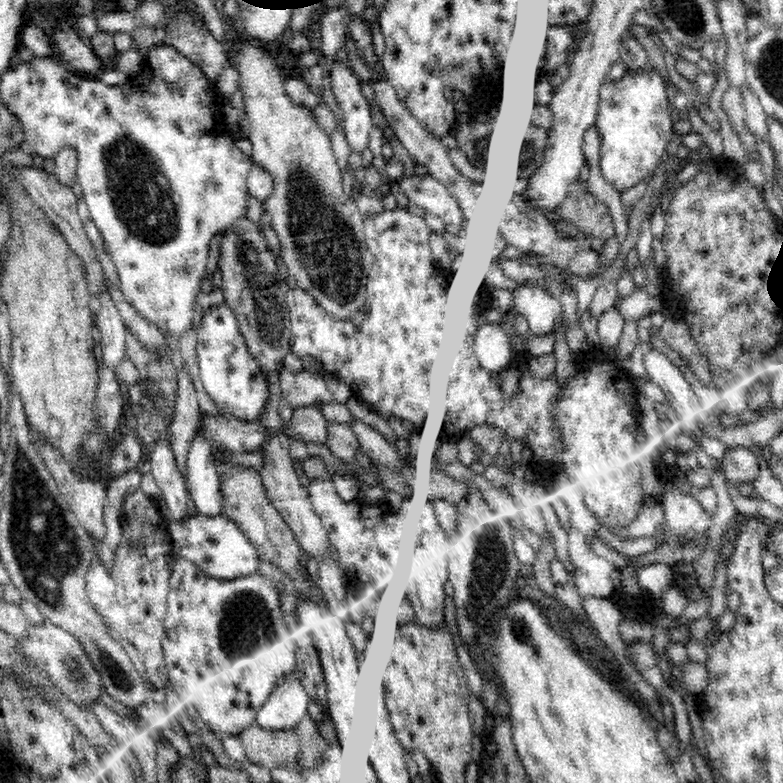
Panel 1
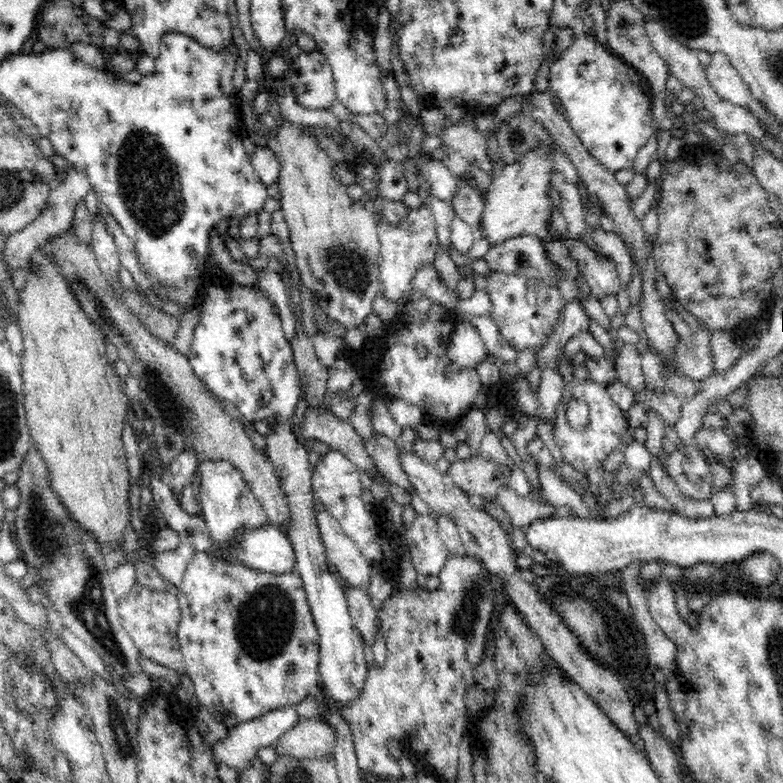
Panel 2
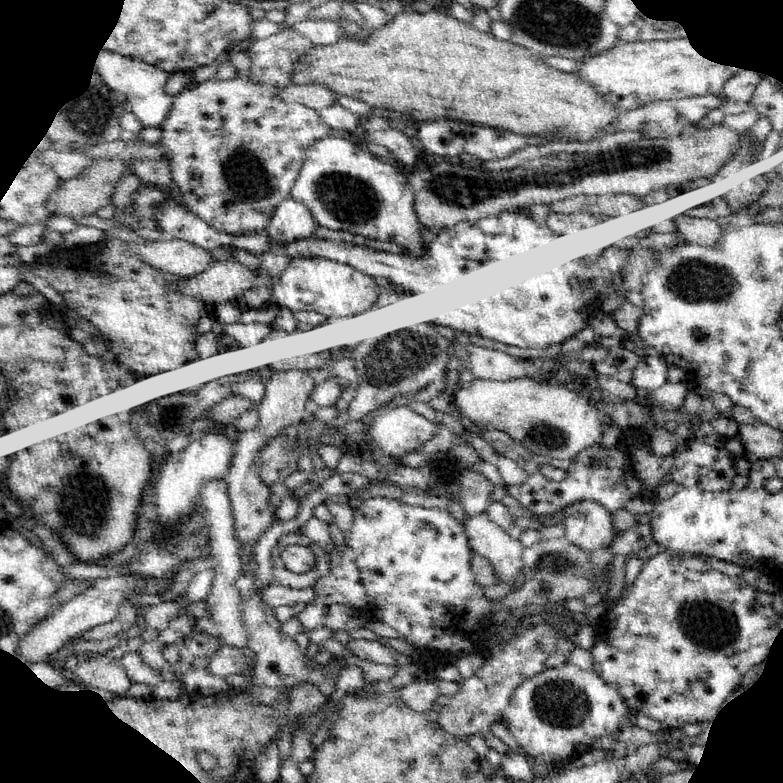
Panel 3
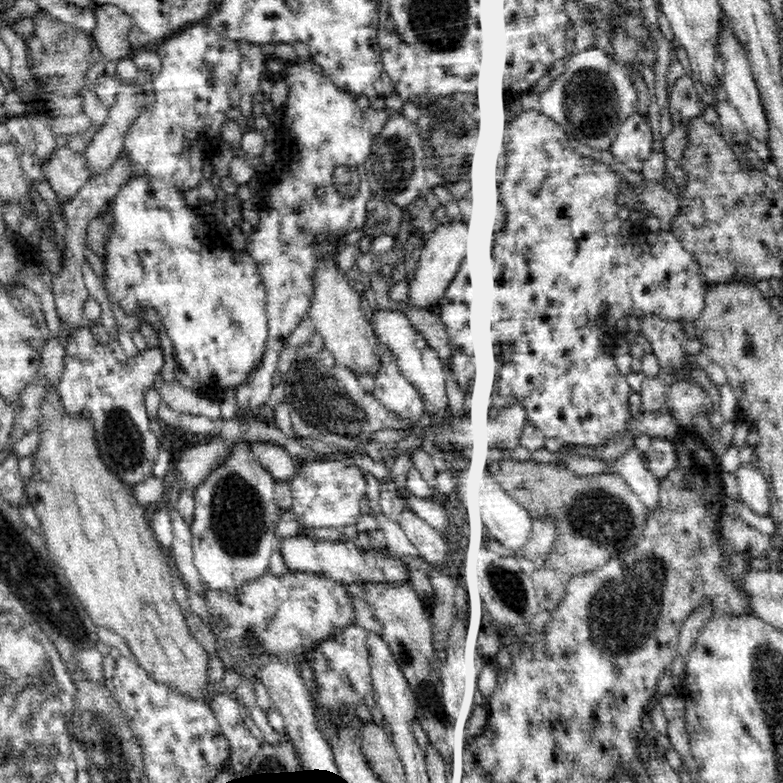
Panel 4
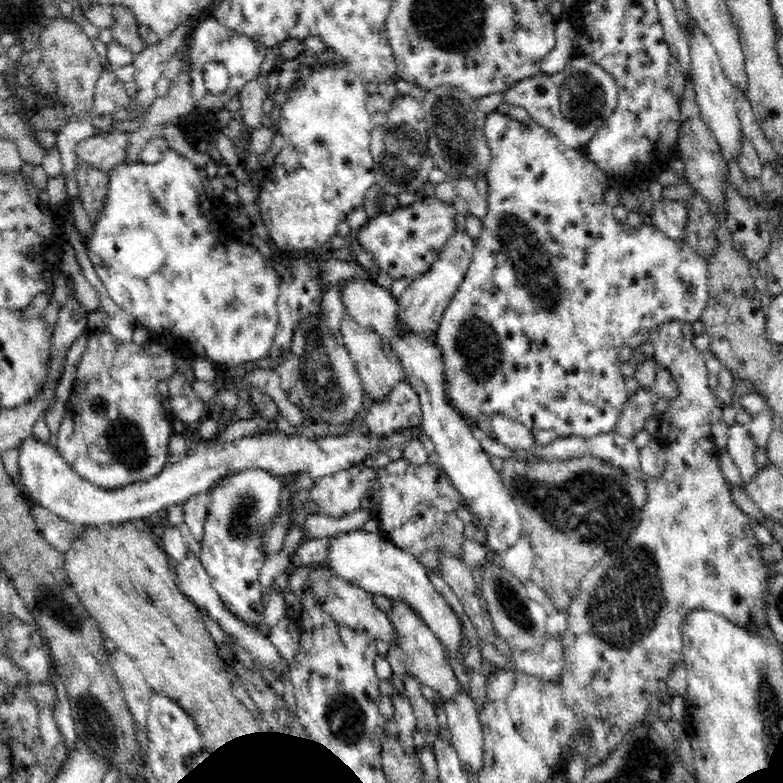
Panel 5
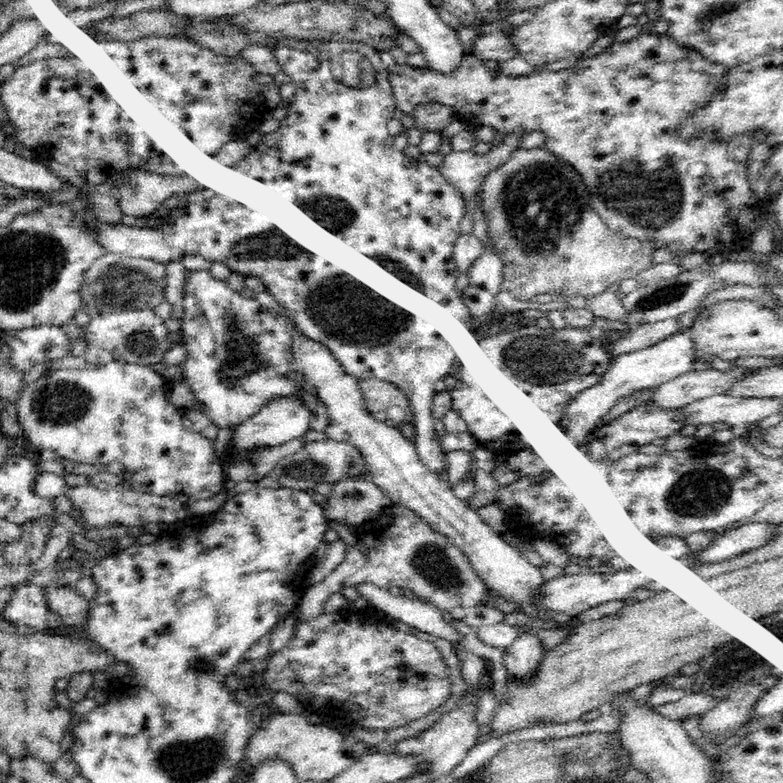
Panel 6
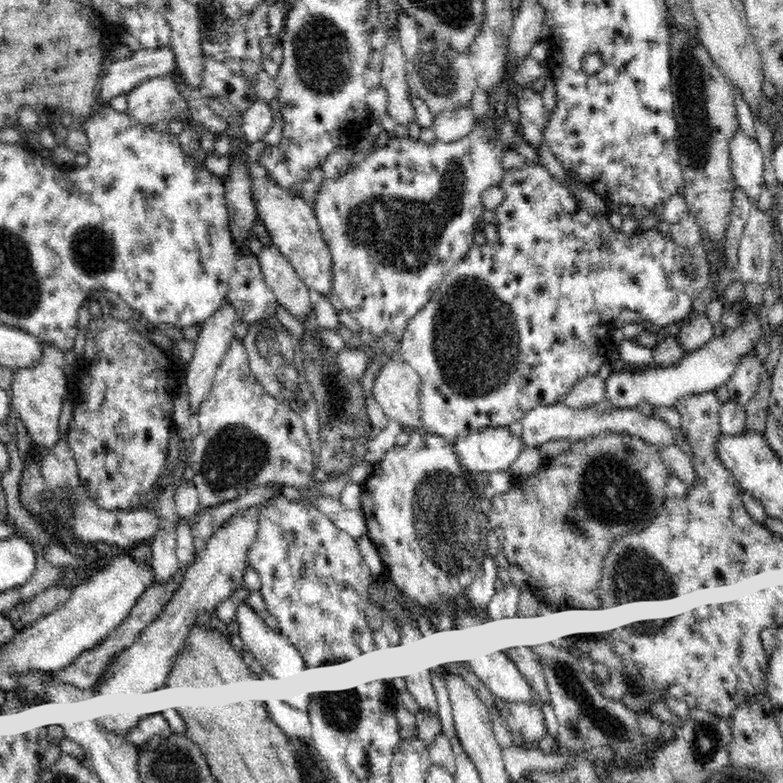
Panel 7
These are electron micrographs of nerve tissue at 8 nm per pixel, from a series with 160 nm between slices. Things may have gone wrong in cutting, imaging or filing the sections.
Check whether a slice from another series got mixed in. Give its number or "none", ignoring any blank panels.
none

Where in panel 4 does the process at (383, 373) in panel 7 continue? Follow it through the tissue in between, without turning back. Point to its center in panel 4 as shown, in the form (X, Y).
(340, 318)

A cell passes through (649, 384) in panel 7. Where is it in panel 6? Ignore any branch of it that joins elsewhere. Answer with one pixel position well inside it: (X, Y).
(408, 7)

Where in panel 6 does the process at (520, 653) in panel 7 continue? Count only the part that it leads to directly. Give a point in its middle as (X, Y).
(649, 334)

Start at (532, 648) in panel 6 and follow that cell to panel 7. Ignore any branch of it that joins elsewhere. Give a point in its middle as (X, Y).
(96, 608)

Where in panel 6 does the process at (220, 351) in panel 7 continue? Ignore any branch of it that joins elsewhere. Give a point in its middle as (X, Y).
(423, 615)

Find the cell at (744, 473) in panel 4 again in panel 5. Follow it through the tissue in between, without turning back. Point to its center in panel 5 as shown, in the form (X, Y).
(742, 446)

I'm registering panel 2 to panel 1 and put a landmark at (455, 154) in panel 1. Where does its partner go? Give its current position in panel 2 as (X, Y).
(471, 155)

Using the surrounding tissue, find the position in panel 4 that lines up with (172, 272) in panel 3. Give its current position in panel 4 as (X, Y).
(388, 636)

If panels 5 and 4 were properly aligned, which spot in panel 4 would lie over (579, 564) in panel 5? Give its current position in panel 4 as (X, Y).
(582, 564)

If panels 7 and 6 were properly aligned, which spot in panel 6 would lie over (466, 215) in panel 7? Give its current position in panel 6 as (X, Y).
(237, 291)

